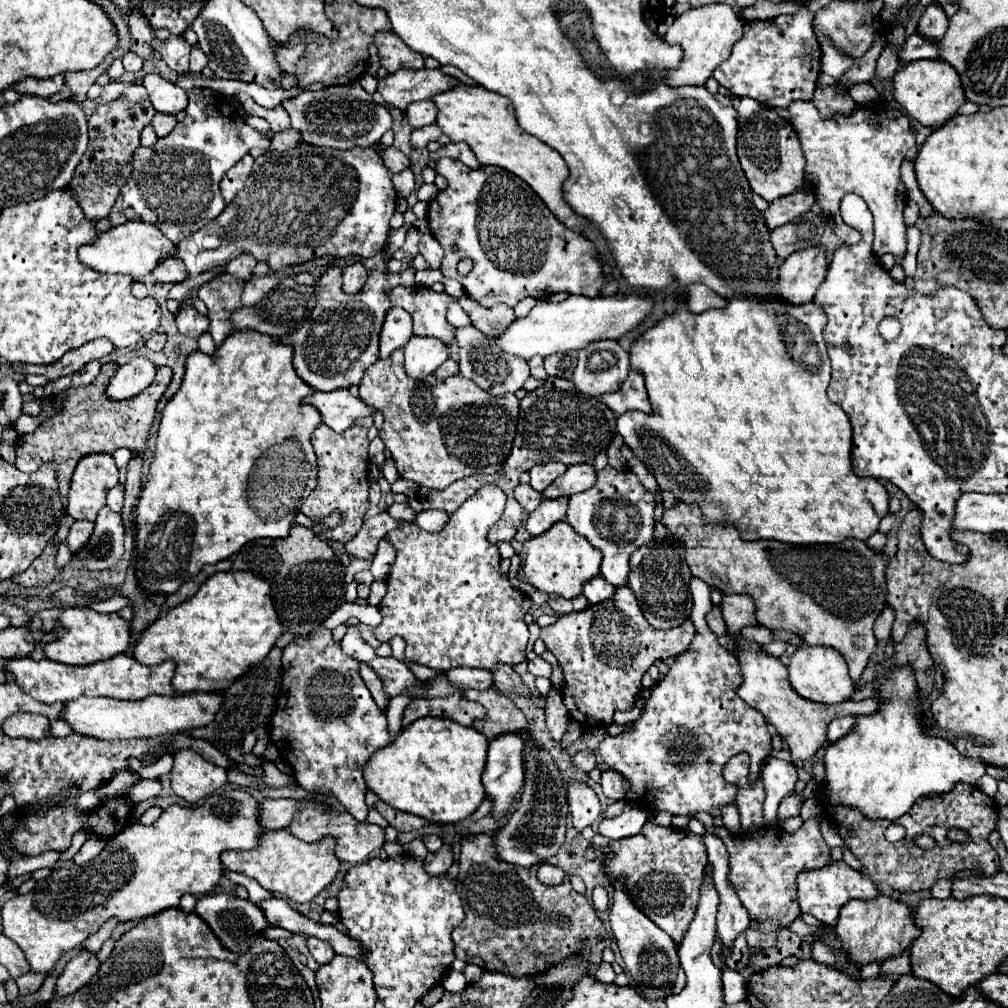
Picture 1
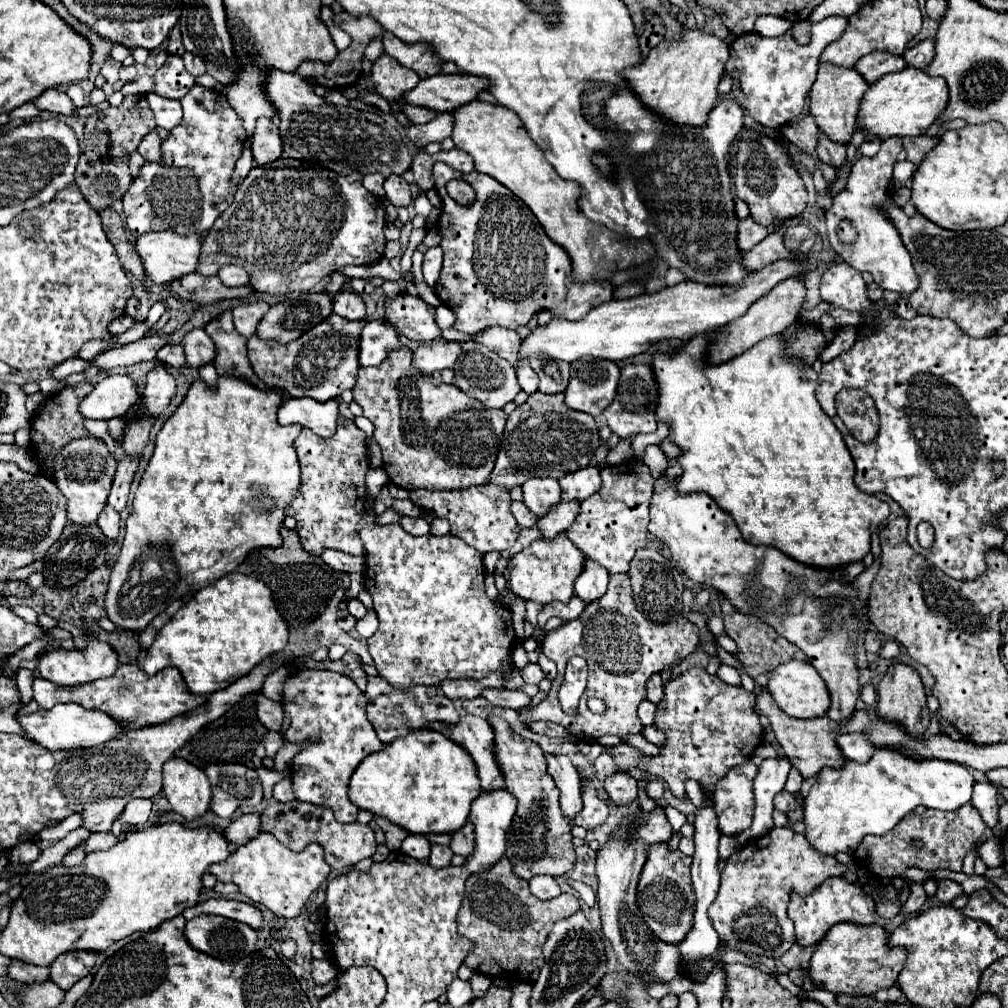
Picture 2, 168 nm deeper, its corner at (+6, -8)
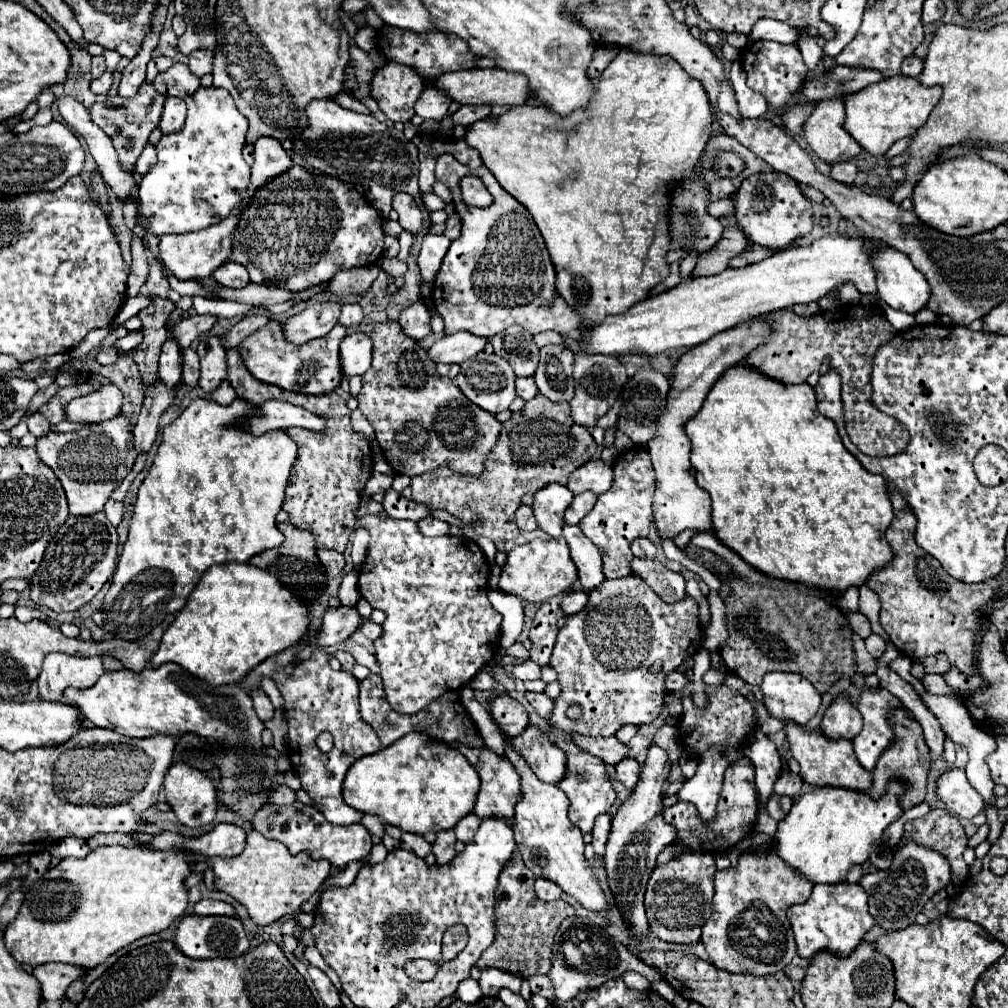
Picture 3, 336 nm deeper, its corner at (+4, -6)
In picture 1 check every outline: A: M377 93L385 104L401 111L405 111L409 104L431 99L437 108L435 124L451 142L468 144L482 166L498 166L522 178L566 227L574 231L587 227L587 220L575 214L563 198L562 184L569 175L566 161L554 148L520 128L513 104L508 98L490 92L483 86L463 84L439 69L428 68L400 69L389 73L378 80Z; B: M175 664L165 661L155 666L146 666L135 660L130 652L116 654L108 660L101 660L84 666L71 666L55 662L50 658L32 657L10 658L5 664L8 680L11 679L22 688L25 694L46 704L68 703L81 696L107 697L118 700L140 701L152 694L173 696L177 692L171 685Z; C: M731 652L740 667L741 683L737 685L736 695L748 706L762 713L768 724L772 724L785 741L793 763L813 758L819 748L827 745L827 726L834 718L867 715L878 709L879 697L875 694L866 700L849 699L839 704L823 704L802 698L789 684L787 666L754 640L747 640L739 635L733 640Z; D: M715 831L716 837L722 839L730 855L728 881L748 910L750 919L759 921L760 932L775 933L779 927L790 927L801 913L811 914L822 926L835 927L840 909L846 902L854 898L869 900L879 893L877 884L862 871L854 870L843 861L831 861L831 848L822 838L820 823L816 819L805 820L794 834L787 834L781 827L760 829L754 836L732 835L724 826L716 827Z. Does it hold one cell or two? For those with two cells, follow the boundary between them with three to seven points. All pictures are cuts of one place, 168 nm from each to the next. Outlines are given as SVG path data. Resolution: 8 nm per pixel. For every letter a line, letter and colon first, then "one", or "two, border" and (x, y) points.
A: two, border (457, 82), (444, 91), (437, 92), (431, 99)
B: one
C: one
D: two, border (831, 863), (821, 867), (805, 869), (795, 878), (796, 900), (801, 912)

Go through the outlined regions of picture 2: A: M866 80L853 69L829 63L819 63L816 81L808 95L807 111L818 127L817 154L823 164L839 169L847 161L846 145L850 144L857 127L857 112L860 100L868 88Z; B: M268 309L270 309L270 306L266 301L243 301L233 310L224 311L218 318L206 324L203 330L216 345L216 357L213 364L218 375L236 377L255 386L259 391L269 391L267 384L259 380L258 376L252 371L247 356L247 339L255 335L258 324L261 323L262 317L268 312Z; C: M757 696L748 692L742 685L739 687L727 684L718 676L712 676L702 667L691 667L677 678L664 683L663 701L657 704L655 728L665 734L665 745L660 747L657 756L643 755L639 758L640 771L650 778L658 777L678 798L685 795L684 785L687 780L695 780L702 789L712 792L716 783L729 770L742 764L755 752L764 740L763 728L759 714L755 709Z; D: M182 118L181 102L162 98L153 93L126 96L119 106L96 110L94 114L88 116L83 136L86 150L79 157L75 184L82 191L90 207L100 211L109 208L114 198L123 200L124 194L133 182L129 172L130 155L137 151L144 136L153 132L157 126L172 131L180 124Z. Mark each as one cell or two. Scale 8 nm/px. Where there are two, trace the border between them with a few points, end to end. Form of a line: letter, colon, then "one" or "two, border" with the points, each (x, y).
A: two, border (819, 133), (821, 132), (835, 143), (845, 145)
B: two, border (231, 310), (233, 326), (246, 339)
C: one
D: two, border (146, 95), (146, 102), (157, 125)

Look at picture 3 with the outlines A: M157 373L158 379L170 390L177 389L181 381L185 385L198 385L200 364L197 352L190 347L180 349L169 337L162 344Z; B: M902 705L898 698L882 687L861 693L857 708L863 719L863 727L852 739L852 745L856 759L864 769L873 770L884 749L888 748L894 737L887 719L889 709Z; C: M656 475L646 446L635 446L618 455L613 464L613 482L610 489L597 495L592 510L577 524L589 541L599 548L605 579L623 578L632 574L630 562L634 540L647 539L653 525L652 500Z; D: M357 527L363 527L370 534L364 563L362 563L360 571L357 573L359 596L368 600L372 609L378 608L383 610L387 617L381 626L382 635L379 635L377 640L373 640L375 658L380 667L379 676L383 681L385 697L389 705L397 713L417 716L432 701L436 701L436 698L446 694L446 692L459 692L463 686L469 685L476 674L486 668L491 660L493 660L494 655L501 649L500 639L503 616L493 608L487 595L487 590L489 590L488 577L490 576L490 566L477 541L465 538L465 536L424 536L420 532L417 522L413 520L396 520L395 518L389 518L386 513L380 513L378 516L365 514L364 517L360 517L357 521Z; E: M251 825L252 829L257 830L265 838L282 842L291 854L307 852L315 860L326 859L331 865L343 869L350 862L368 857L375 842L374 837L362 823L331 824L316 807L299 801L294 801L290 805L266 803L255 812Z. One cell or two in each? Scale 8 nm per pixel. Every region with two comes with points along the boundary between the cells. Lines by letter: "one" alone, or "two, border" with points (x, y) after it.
A: two, border (181, 349), (181, 365), (181, 380)
B: one
C: one
D: one
E: one

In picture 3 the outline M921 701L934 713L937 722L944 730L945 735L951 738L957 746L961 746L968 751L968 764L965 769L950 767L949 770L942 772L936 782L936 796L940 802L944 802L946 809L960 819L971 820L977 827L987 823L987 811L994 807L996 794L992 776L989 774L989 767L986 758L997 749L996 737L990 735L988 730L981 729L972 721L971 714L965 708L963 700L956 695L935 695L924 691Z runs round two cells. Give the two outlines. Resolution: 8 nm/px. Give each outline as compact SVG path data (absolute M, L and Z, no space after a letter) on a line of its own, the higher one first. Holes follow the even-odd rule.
M924 691L921 695L921 701L924 701L925 706L934 713L937 722L944 730L945 735L951 738L952 742L957 746L961 746L968 751L968 764L965 766L965 773L970 782L970 785L974 787L974 790L982 796L985 804L984 809L977 814L974 819L971 819L972 824L977 827L987 823L987 811L990 807L994 807L996 802L996 794L994 794L994 785L992 776L989 774L989 767L986 764L986 758L992 754L992 751L997 749L996 737L990 735L988 730L981 729L977 724L972 721L971 714L965 708L963 700L960 700L956 695L935 695Z
M950 767L940 774L936 796L949 812L960 819L974 819L985 807L982 796L970 785L962 768Z

